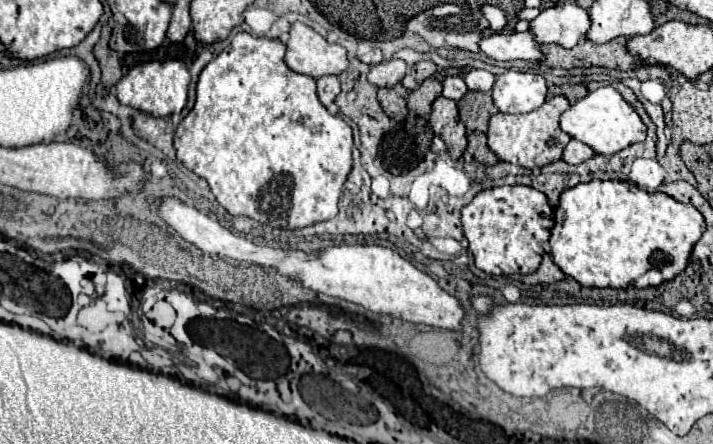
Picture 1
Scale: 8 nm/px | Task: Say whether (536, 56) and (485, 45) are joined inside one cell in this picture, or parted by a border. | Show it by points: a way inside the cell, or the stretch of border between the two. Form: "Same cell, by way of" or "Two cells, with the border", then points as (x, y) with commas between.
Same cell, by way of (494, 44)

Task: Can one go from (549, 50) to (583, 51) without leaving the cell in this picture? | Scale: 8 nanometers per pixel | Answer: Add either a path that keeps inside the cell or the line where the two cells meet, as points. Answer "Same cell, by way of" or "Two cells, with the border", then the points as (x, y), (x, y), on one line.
Same cell, by way of (554, 54)

